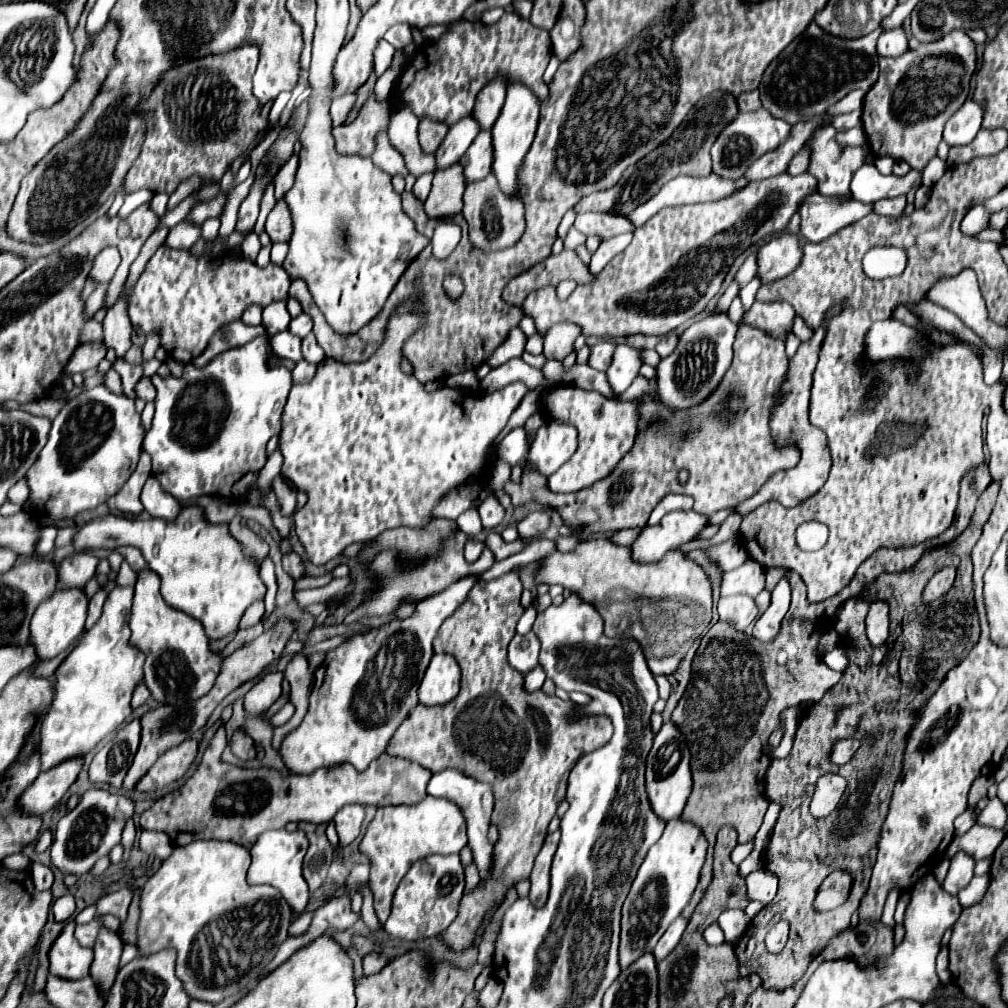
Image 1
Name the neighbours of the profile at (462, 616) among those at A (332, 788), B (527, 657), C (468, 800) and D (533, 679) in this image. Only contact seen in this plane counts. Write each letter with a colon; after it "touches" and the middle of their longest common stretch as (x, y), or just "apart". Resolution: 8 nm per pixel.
A: touches (409, 759)
B: touches (507, 658)
C: touches (475, 779)
D: touches (526, 689)

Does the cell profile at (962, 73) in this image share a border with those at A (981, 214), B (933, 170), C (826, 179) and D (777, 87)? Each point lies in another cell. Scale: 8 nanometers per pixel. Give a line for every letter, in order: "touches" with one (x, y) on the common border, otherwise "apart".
A: apart
B: touches (929, 162)
C: touches (870, 148)
D: touches (877, 78)

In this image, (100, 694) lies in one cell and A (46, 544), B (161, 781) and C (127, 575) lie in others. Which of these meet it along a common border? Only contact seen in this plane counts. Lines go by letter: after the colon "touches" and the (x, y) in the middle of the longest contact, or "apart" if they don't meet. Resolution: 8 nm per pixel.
A: apart
B: apart
C: touches (125, 586)

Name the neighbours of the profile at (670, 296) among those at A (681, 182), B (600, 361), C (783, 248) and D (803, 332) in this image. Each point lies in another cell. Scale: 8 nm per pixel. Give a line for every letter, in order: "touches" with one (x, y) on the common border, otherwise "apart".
A: touches (692, 204)
B: touches (607, 337)
C: touches (773, 236)
D: apart

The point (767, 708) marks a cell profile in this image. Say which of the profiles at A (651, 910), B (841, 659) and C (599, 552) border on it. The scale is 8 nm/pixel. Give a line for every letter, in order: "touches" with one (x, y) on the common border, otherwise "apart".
A: touches (704, 859)
B: touches (830, 667)
C: touches (705, 632)

